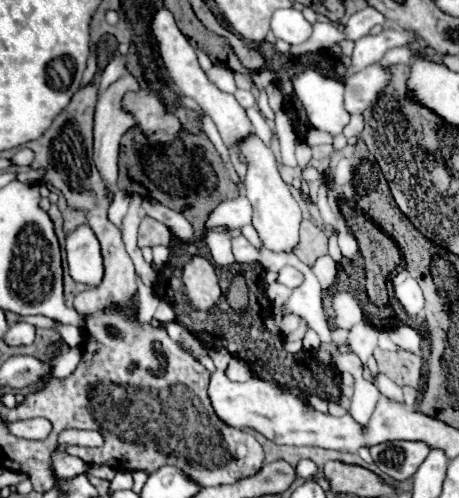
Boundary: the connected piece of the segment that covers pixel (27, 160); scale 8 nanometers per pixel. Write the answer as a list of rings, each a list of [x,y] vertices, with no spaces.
[[[21,148],[18,150],[13,157],[11,162],[17,166],[28,166],[34,159],[34,153],[29,148]]]

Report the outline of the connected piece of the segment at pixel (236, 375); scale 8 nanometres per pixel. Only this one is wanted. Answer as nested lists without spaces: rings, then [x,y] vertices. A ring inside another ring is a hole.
[[[232,358],[232,362],[228,364],[228,370],[226,372],[228,372],[228,378],[230,380],[236,380],[236,382],[244,382],[244,380],[250,380],[252,378],[252,370],[240,358]]]

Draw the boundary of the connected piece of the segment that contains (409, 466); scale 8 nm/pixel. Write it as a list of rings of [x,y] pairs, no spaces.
[[[386,442],[370,448],[374,464],[396,482],[412,478],[428,452],[430,448],[424,442]]]

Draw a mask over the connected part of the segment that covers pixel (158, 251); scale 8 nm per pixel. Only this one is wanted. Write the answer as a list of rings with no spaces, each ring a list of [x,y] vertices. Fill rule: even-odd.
[[[156,246],[156,248],[152,248],[152,264],[156,266],[156,272],[166,264],[168,256],[170,256],[170,248],[166,248],[166,246]]]

